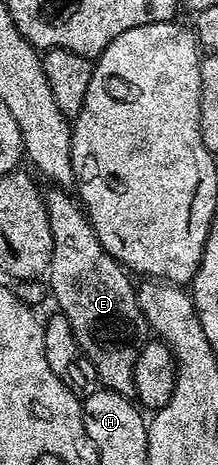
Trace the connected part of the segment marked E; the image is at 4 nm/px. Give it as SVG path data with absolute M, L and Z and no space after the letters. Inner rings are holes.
M50 187L50 190L45 190L44 193L48 227L52 229L52 259L48 270L48 289L52 294L52 301L54 297L55 303L58 304L57 312L68 319L80 351L96 367L99 382L114 393L133 398L134 364L142 346L148 340L146 316L138 306L138 291L135 282L130 282L131 274L118 264L116 258L108 255L108 251L104 251L81 204L71 194L70 198L66 193L69 192L62 187Z

